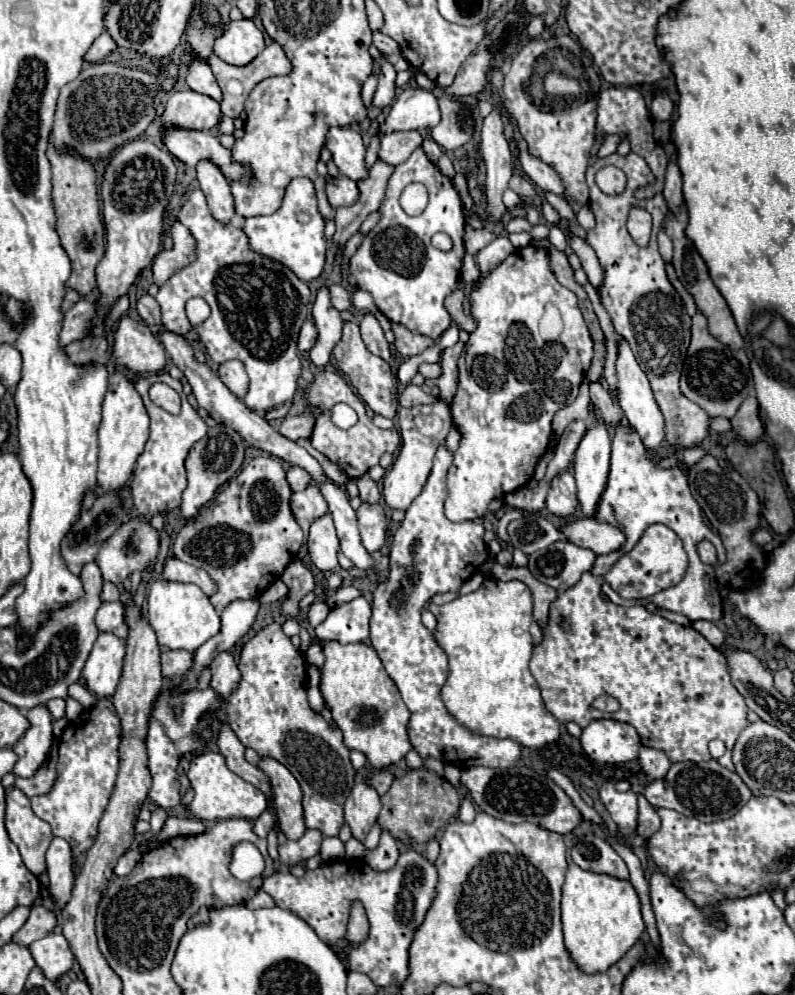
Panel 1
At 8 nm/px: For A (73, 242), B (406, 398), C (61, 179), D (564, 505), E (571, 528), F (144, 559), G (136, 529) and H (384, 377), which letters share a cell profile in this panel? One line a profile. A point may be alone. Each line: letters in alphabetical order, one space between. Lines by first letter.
A C
B
D
E
F G
H

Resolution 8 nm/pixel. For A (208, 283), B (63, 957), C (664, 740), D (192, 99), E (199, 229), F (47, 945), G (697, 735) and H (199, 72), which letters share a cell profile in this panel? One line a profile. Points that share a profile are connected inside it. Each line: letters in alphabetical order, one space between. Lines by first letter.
A E
B F
C G
D
H

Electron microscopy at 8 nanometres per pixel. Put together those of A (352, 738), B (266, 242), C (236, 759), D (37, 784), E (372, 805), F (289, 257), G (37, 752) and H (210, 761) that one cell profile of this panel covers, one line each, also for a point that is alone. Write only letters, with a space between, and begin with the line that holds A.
A
B F
C
D
E
G
H

